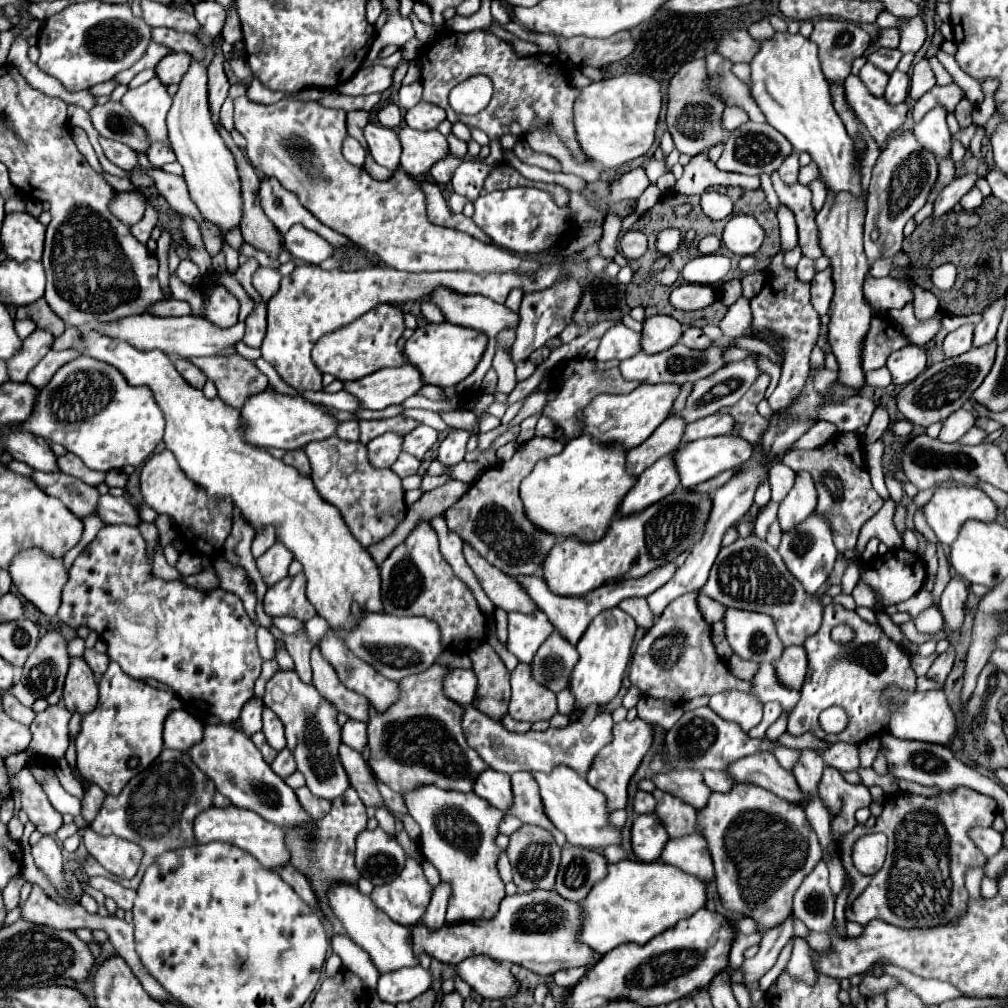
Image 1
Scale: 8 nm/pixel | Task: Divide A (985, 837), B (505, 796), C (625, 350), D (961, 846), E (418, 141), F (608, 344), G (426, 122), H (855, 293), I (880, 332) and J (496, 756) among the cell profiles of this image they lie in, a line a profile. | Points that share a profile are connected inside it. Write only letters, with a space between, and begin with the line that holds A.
A
B
C F
D
E
G
H
I
J

